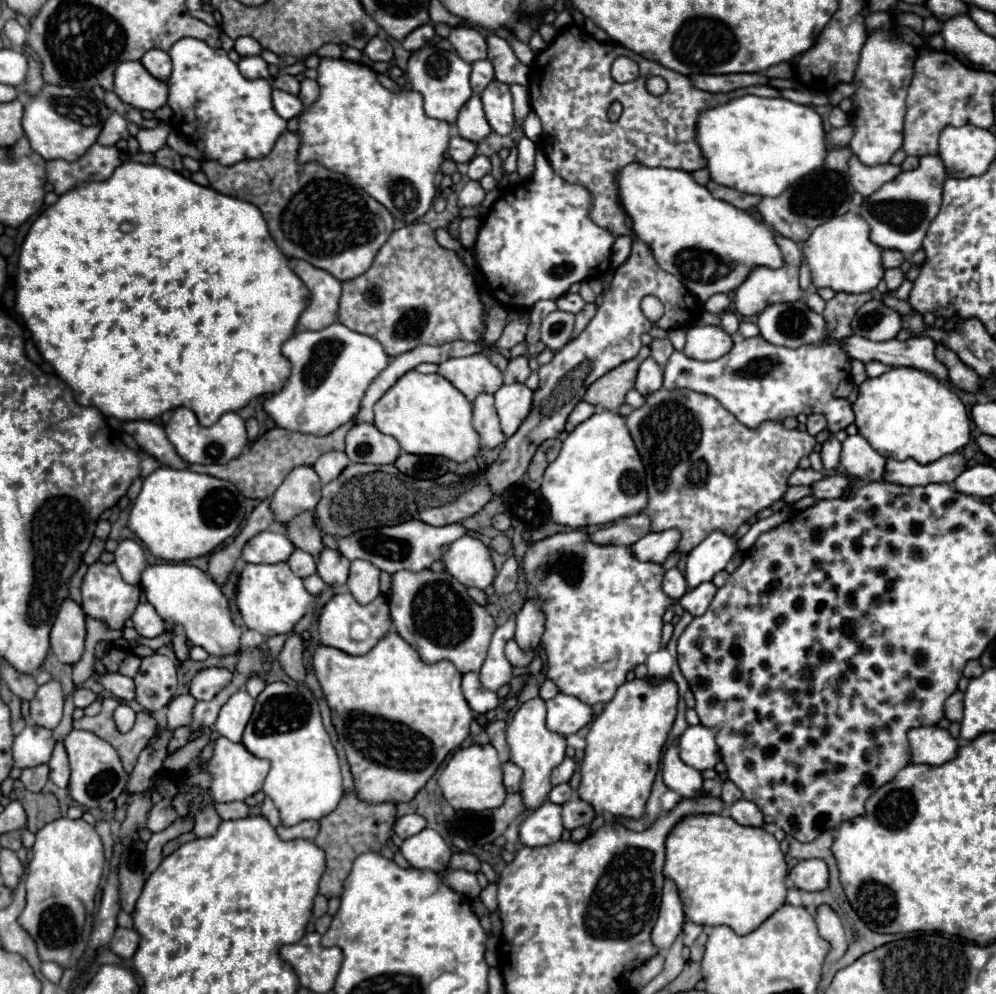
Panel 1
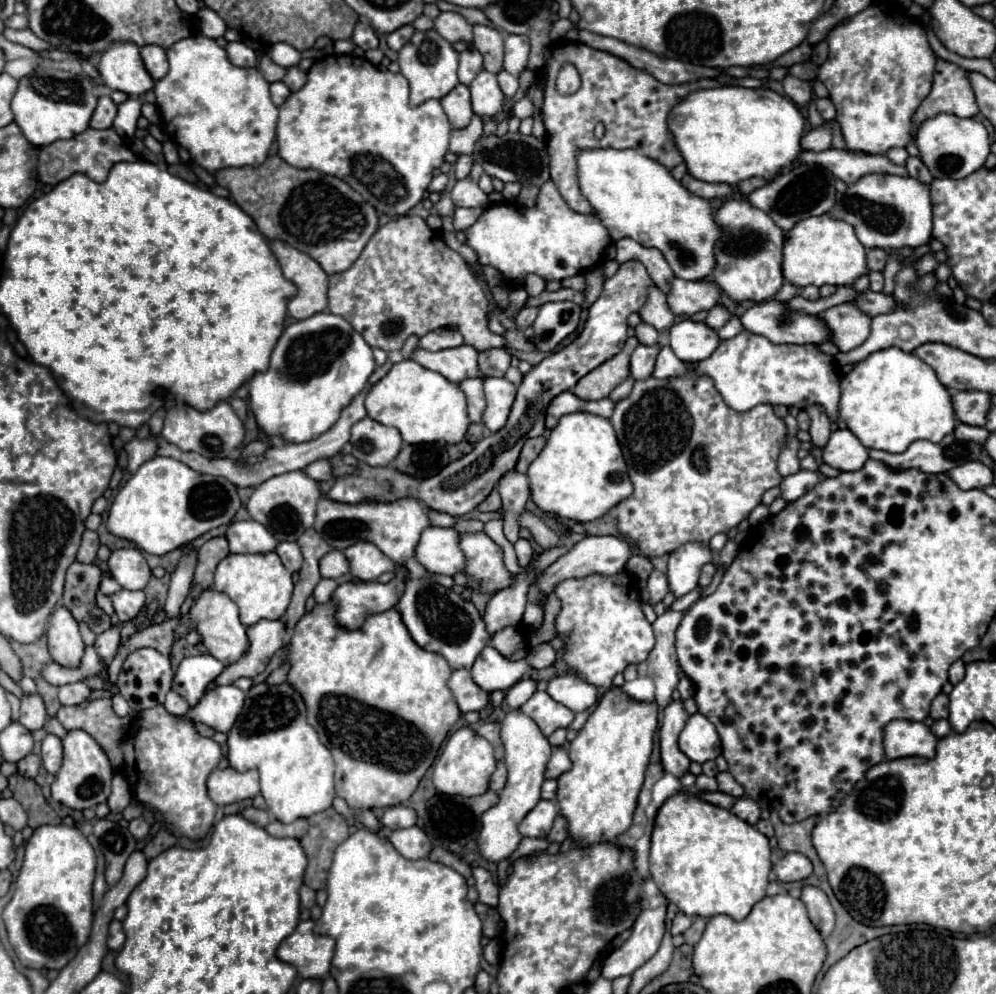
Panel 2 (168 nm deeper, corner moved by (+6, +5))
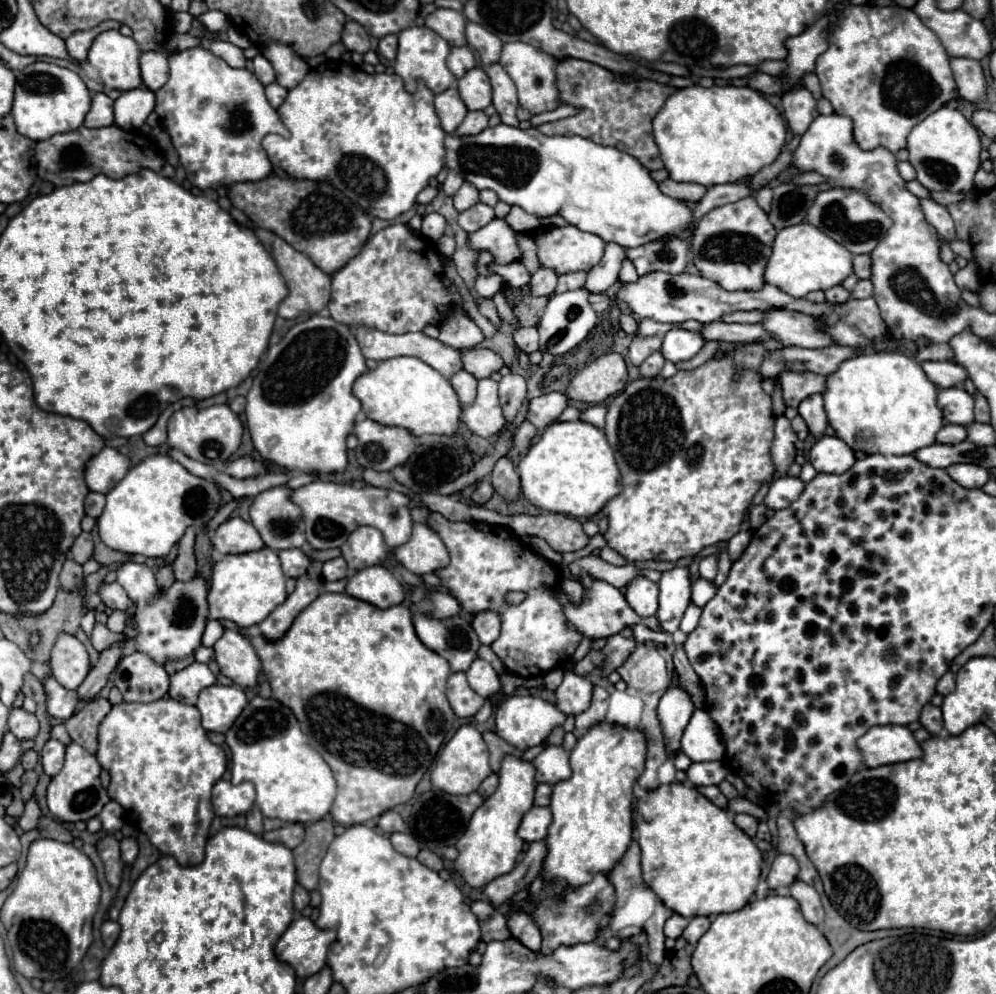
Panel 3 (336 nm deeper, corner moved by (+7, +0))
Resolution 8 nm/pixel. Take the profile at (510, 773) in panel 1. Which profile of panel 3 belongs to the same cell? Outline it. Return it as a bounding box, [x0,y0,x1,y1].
[477,773,499,797]

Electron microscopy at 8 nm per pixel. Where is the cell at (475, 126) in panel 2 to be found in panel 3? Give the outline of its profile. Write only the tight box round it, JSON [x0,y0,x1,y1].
[455,111,489,137]

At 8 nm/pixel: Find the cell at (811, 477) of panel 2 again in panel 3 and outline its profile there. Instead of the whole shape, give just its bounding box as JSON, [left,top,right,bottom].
[763,477,805,509]

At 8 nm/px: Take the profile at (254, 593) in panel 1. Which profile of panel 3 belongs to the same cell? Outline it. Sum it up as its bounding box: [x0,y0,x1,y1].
[209,547,287,627]

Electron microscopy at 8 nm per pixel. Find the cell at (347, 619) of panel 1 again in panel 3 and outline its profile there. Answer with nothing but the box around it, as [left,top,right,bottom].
[345,565,405,609]

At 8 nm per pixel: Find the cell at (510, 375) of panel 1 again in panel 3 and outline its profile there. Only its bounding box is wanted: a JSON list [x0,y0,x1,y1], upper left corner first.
[461,347,505,379]

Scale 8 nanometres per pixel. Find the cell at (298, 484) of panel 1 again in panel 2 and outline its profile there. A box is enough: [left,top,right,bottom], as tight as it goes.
[246,470,322,542]

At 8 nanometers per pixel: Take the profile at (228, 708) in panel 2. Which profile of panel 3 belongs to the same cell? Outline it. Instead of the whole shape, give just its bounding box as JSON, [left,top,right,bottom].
[197,685,247,733]

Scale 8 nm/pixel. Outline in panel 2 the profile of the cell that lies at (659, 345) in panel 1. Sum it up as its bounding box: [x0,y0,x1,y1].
[636,322,660,344]

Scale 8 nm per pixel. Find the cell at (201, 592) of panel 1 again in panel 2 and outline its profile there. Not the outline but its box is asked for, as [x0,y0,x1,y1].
[190,588,248,664]

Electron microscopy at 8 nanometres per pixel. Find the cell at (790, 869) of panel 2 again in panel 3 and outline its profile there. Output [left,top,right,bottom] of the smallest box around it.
[767,855,799,889]

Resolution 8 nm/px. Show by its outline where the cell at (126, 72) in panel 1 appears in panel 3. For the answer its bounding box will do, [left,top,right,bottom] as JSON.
[87,29,141,91]

